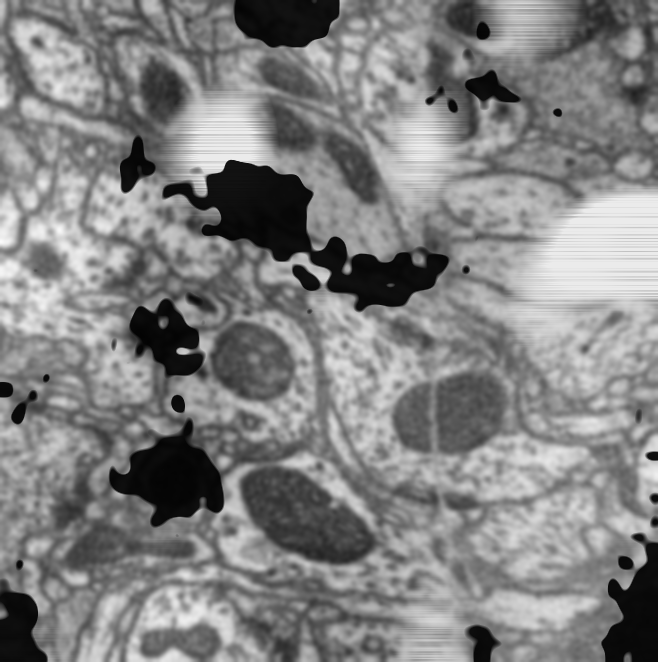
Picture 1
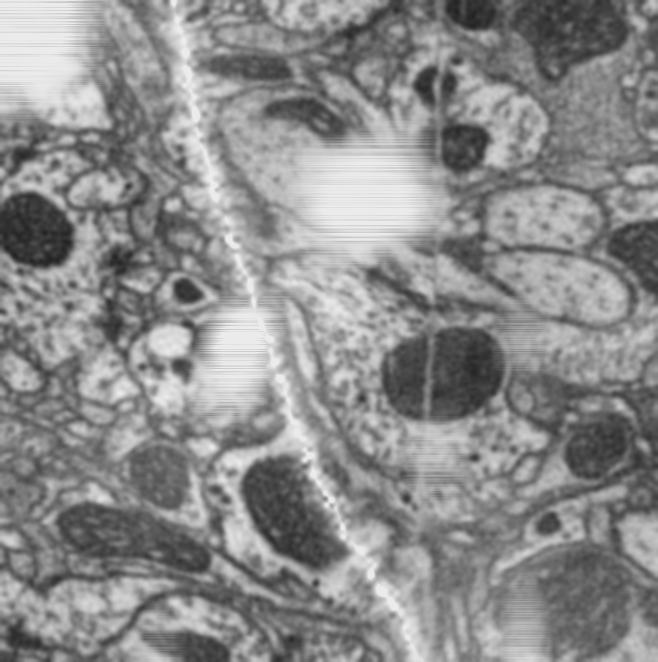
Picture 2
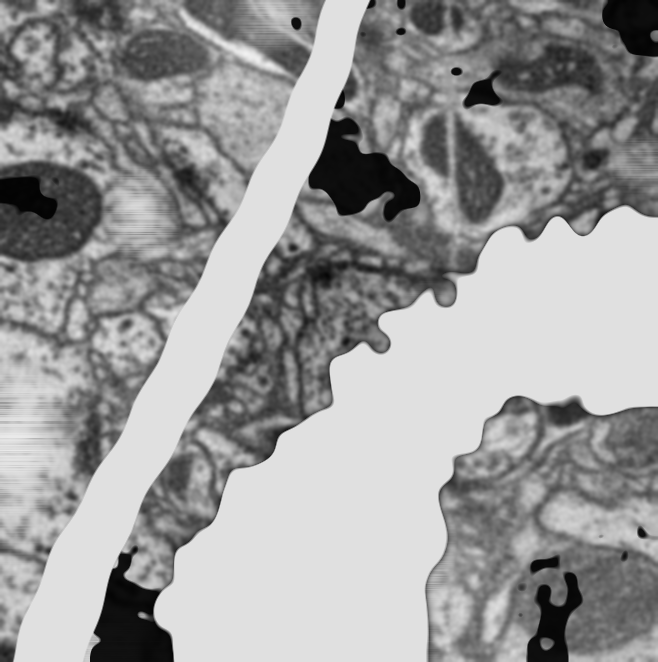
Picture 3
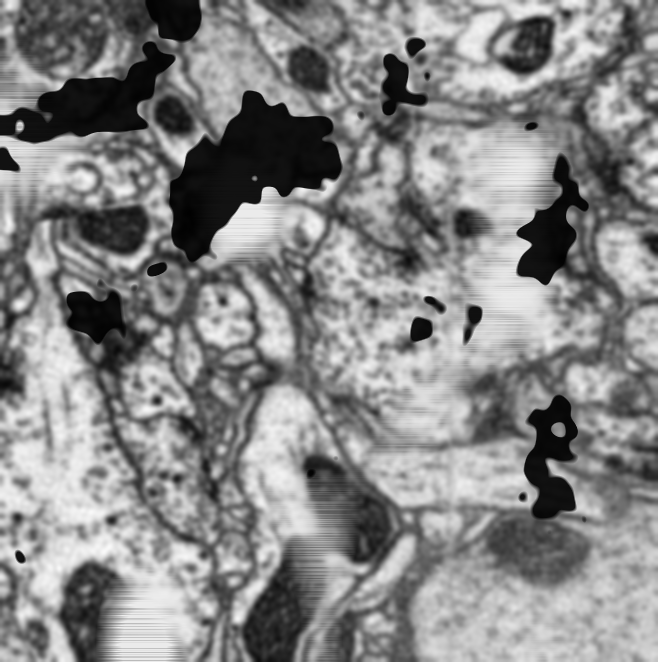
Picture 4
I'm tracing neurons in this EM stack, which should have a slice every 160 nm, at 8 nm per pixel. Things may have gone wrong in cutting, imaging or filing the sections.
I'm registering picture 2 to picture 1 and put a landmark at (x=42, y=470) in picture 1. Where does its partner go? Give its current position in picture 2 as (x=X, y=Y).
(x=19, y=463)

